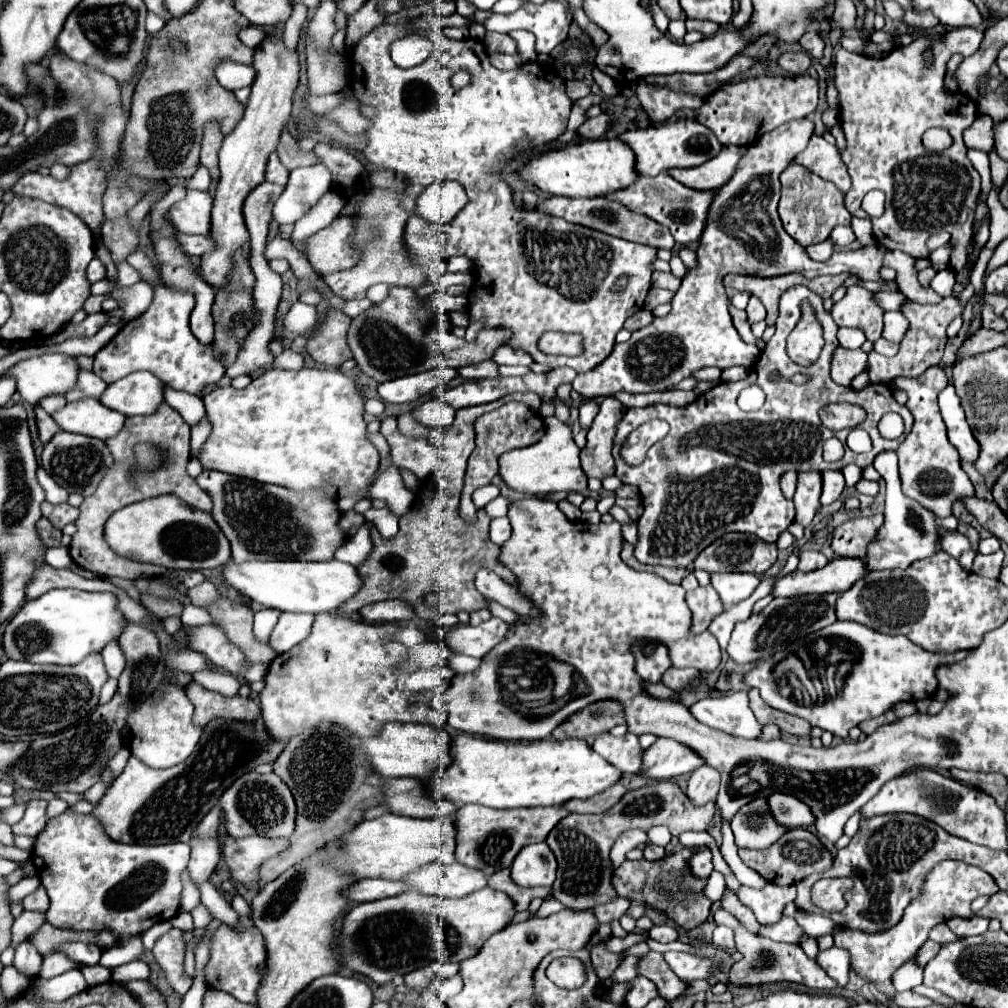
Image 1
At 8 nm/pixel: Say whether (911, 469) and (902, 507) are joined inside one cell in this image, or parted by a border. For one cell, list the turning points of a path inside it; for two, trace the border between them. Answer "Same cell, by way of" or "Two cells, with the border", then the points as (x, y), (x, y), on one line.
Two cells, with the border (896, 450), (899, 475), (902, 479), (902, 492), (908, 498), (917, 500), (922, 506), (931, 510), (939, 519), (949, 518), (952, 515)

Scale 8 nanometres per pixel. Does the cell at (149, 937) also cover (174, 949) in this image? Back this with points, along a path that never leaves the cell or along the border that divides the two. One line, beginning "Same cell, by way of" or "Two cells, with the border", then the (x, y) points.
Two cells, with the border (152, 951), (154, 949), (154, 946), (156, 945), (156, 942), (162, 936), (164, 936), (164, 934), (167, 934), (173, 927)

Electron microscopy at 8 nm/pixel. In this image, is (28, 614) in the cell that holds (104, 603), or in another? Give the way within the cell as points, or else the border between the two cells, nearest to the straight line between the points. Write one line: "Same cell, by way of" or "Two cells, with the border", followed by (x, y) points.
Same cell, by way of (66, 610)

